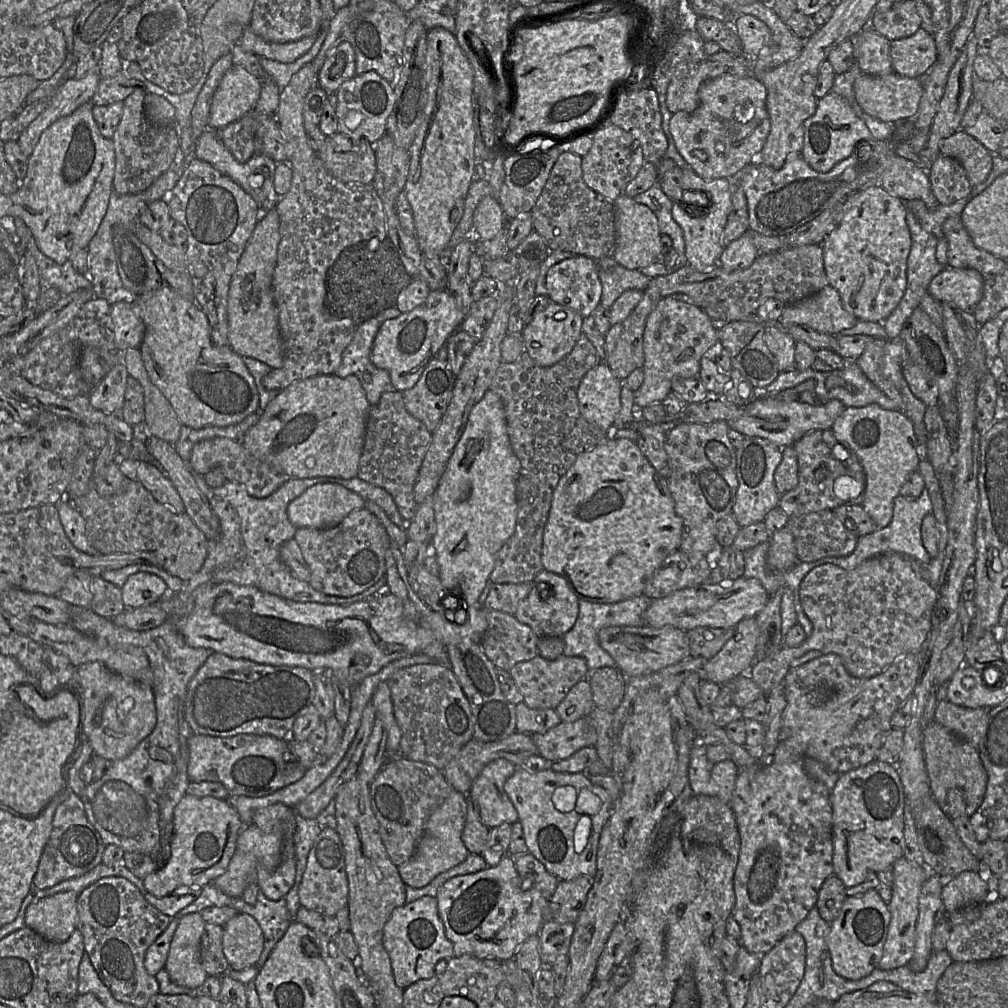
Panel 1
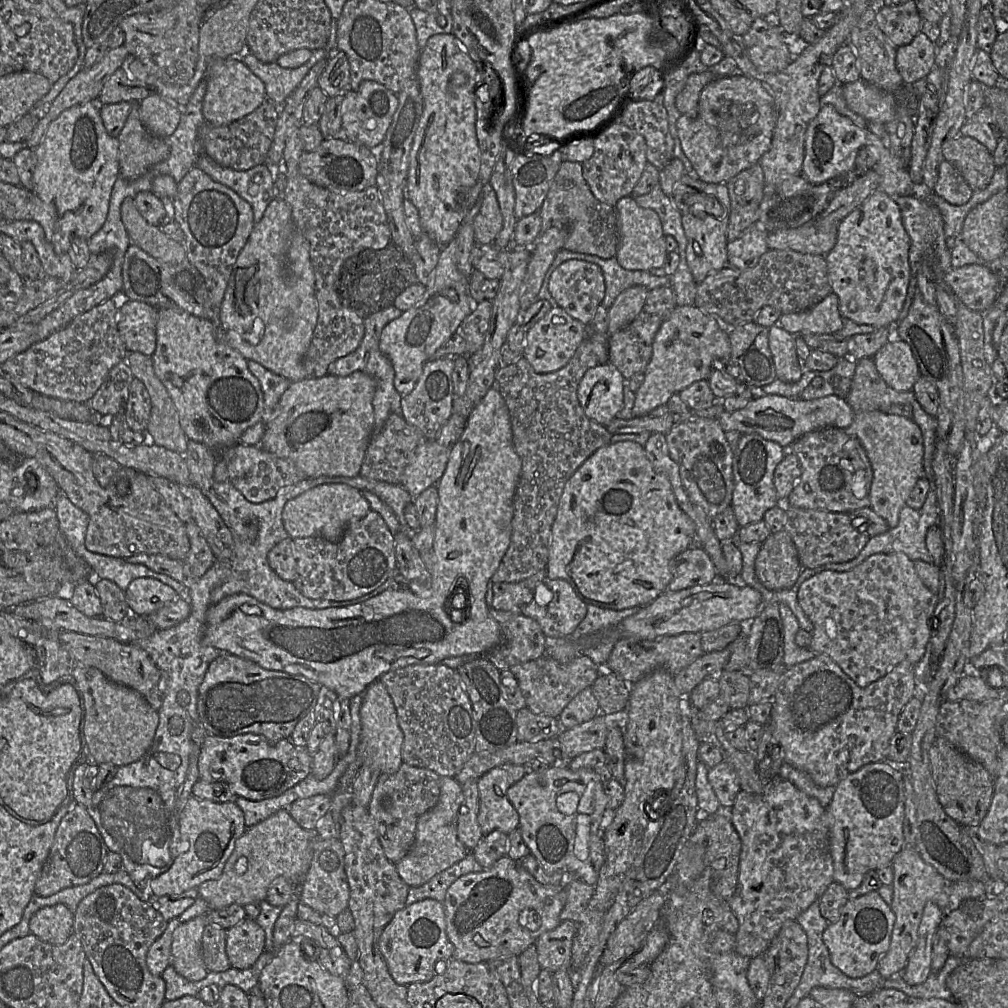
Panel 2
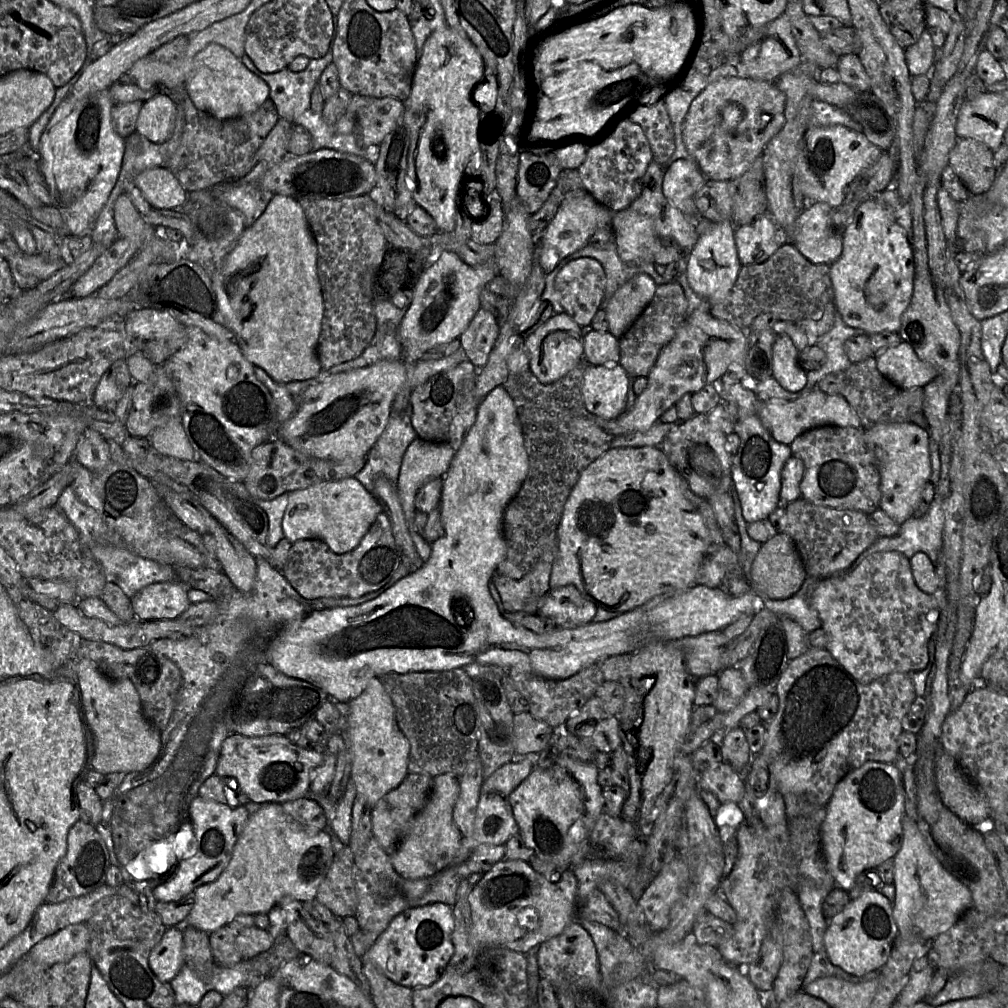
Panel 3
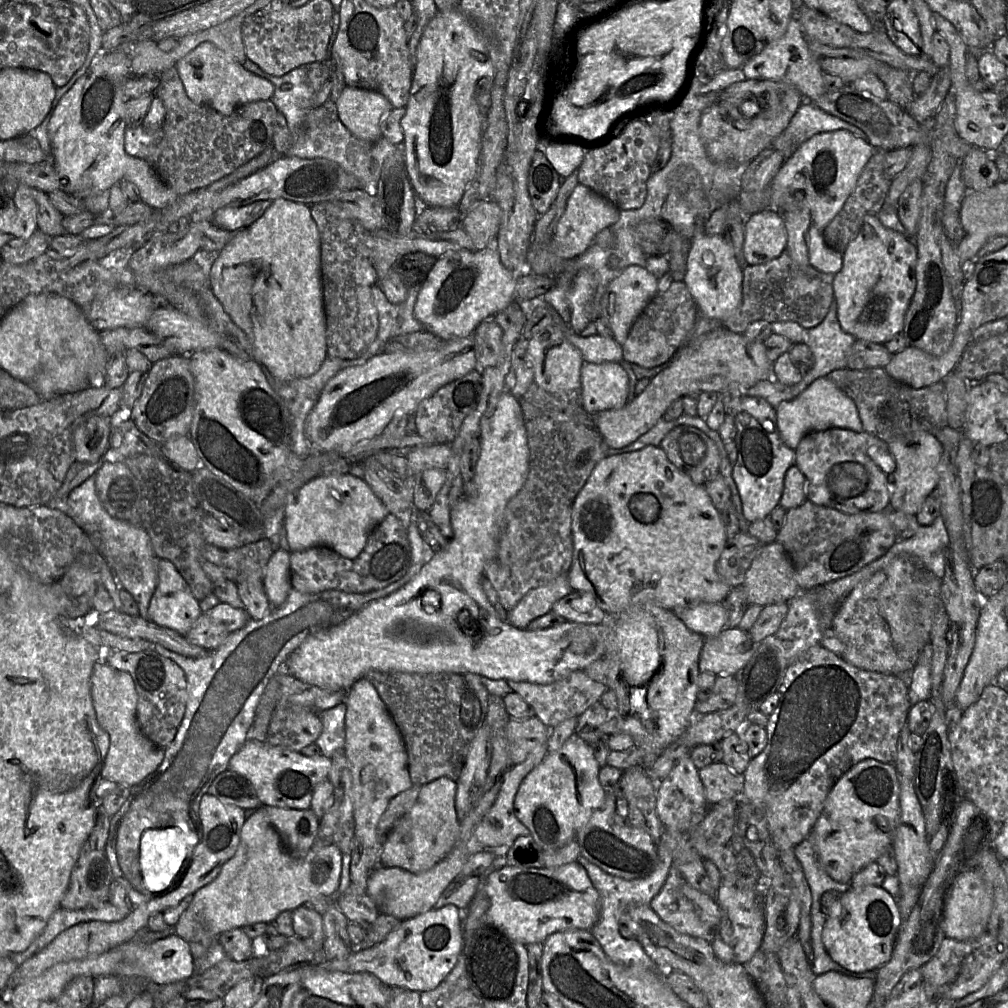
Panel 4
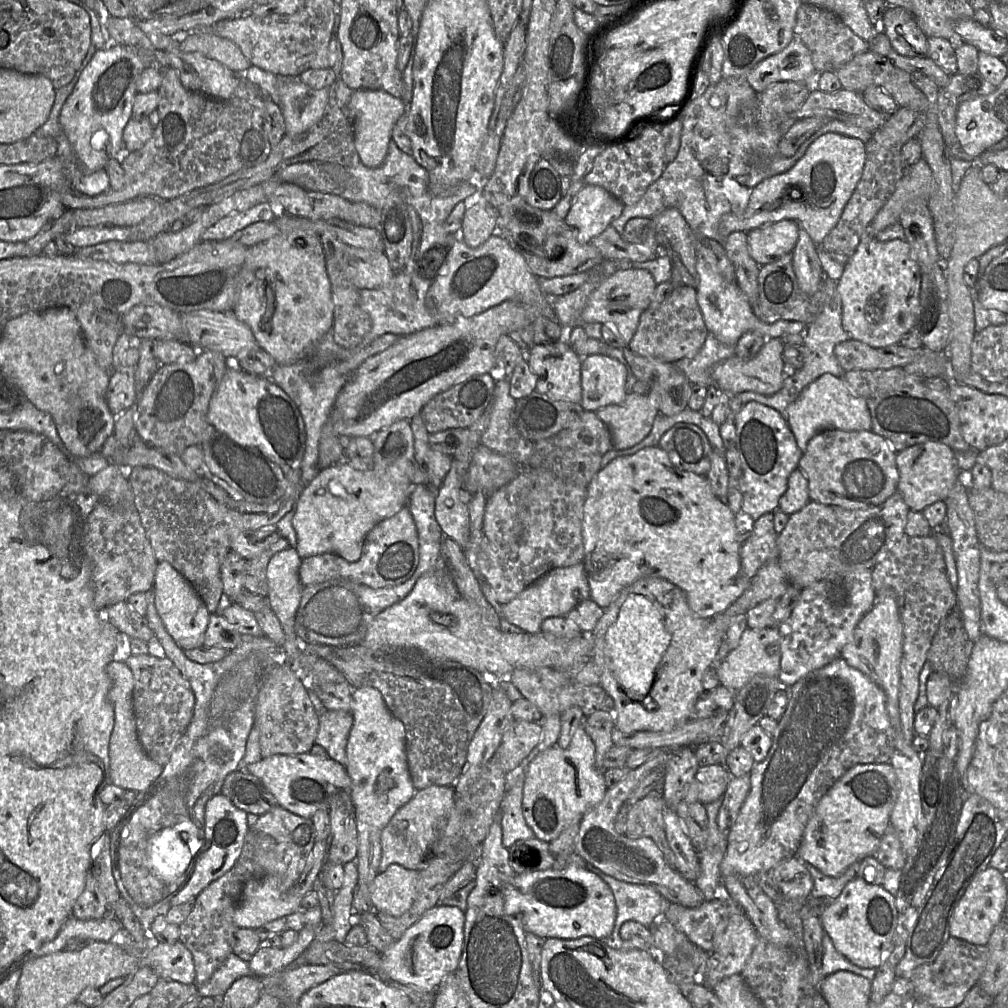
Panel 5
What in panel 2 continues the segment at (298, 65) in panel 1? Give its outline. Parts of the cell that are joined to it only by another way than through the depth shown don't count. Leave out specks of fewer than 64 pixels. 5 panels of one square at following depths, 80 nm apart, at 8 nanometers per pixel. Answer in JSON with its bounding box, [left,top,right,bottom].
[242,49,327,107]

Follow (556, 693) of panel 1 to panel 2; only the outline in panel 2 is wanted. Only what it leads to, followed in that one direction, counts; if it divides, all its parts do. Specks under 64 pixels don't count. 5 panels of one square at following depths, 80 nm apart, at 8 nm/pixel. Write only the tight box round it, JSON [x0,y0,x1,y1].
[509,655,601,717]

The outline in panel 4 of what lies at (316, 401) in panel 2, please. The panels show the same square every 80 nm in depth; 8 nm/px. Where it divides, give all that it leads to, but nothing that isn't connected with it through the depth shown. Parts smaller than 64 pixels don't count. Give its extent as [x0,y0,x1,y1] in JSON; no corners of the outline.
[306,335,476,453]

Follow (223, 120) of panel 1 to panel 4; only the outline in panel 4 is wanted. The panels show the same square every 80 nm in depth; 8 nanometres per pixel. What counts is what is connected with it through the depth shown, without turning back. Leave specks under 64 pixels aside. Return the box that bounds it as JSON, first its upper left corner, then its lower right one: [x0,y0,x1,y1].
[175,42,275,115]

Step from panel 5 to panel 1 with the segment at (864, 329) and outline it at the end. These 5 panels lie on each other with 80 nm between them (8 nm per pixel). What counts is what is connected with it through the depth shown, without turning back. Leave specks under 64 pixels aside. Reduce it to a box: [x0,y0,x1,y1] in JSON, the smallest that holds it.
[822,184,911,323]

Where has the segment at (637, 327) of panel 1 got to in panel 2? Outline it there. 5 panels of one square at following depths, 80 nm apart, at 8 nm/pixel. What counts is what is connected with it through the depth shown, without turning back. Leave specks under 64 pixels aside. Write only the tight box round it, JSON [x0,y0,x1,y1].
[608,286,676,380]

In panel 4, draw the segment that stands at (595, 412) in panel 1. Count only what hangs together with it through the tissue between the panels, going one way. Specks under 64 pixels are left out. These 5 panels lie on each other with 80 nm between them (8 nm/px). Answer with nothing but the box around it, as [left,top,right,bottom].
[581,362,628,414]

